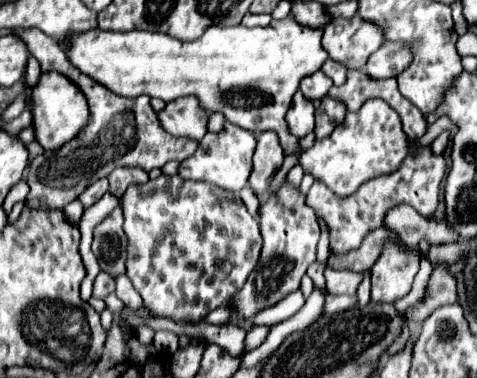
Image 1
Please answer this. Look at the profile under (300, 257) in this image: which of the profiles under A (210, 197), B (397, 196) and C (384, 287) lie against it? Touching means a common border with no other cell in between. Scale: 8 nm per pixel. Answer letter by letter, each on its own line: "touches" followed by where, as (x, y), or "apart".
A: touches (257, 260)
B: touches (310, 207)
C: apart

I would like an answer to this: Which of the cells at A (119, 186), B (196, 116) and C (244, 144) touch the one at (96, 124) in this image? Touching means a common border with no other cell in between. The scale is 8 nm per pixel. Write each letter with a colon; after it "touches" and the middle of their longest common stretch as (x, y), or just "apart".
A: touches (128, 166)
B: touches (171, 134)
C: touches (192, 153)

